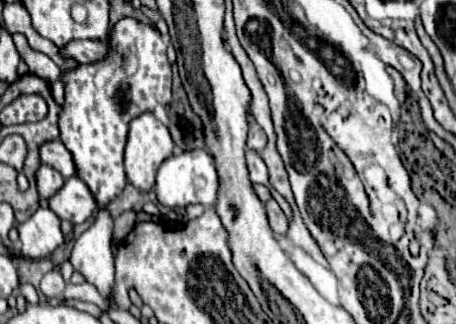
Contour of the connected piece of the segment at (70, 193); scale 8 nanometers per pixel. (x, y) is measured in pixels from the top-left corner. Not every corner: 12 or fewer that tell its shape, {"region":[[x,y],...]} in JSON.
{"region":[[64,180],[48,206],[60,220],[82,224],[96,210],[88,186]]}

